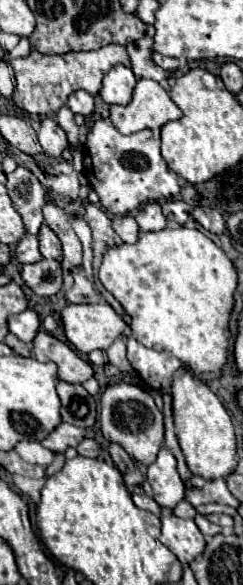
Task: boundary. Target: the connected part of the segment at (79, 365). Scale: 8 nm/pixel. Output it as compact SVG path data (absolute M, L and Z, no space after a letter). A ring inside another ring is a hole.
M40 329L40 333L36 335L32 353L38 361L54 361L58 365L58 377L66 383L84 383L94 375L88 361L84 361L74 349L70 349L64 341L58 341L44 329Z

